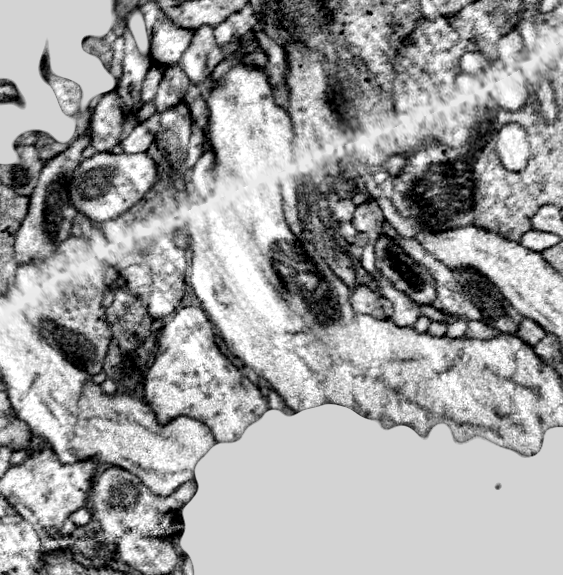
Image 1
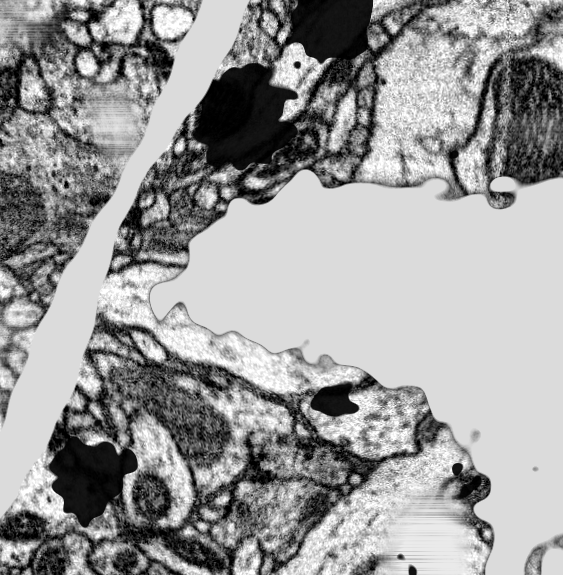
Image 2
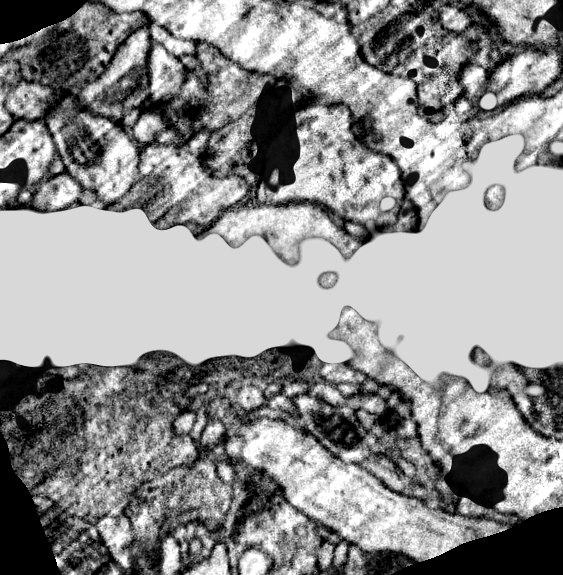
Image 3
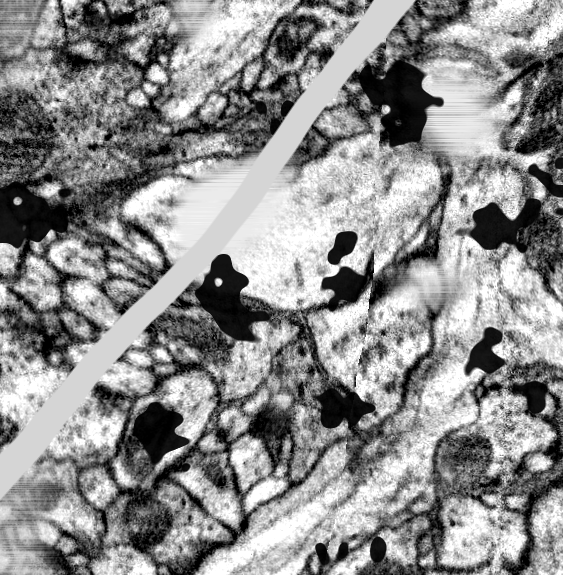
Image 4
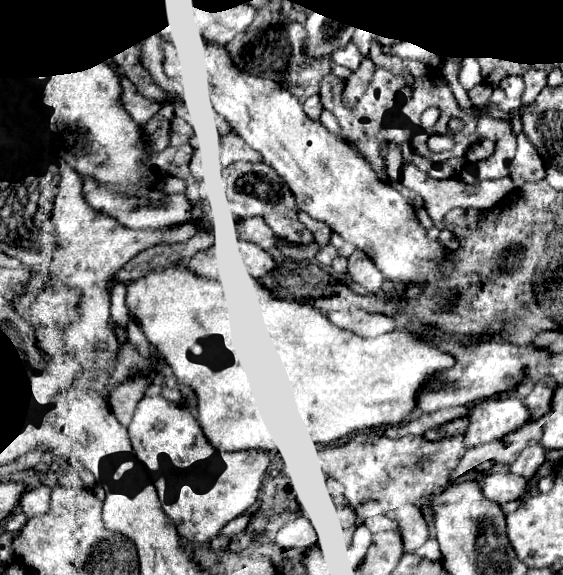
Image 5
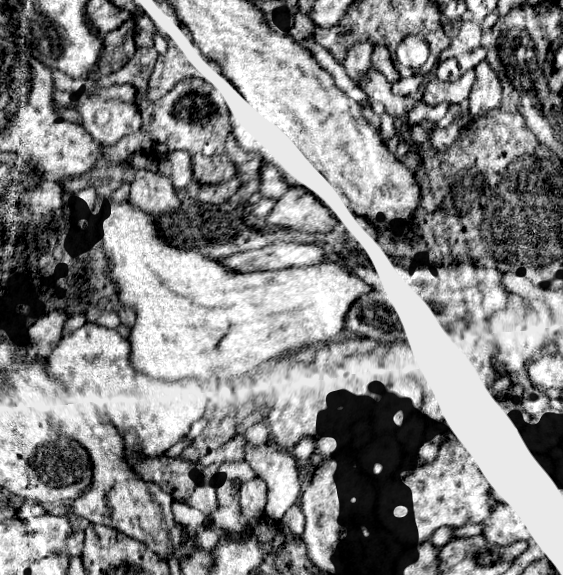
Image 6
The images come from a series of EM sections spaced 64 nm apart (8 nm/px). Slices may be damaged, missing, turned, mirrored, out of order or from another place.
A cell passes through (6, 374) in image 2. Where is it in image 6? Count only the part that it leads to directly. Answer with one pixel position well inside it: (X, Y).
(551, 372)

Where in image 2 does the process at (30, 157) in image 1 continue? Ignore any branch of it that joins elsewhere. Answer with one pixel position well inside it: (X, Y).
(121, 560)

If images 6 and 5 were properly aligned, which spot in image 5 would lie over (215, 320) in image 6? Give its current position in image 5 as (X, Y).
(310, 382)

